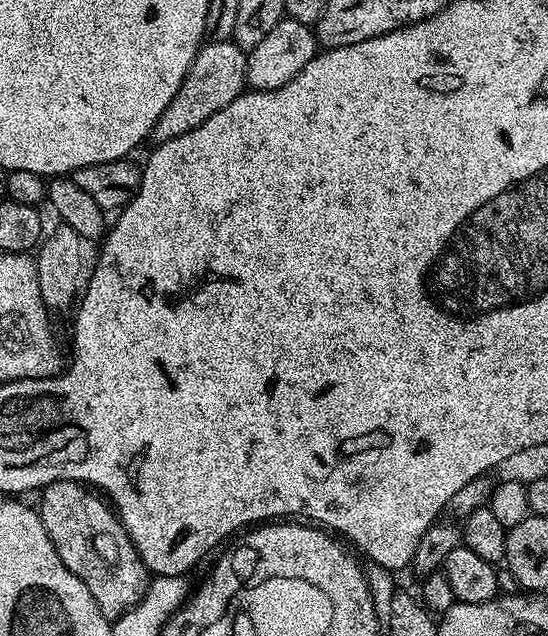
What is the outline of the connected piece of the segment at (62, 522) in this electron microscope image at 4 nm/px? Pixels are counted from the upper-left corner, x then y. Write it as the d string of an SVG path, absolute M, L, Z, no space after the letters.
M52 482L39 491L38 497L40 497L40 506L38 505L40 519L58 556L62 556L62 564L66 564L66 568L70 568L70 572L74 572L74 576L78 576L78 580L82 580L82 584L90 588L90 596L94 596L102 616L110 620L122 617L148 593L150 575L142 564L126 528L116 517L115 510L99 493L93 492L80 482Z

